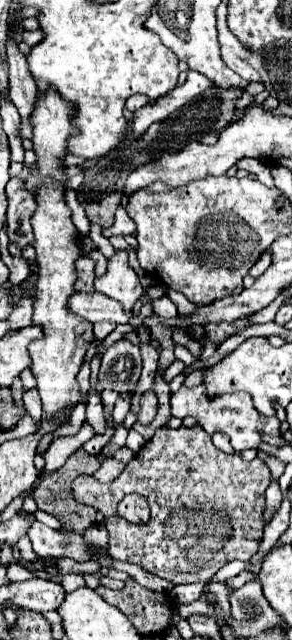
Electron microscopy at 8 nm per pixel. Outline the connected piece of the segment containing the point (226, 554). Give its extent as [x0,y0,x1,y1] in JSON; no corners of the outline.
[71,425,271,583]

